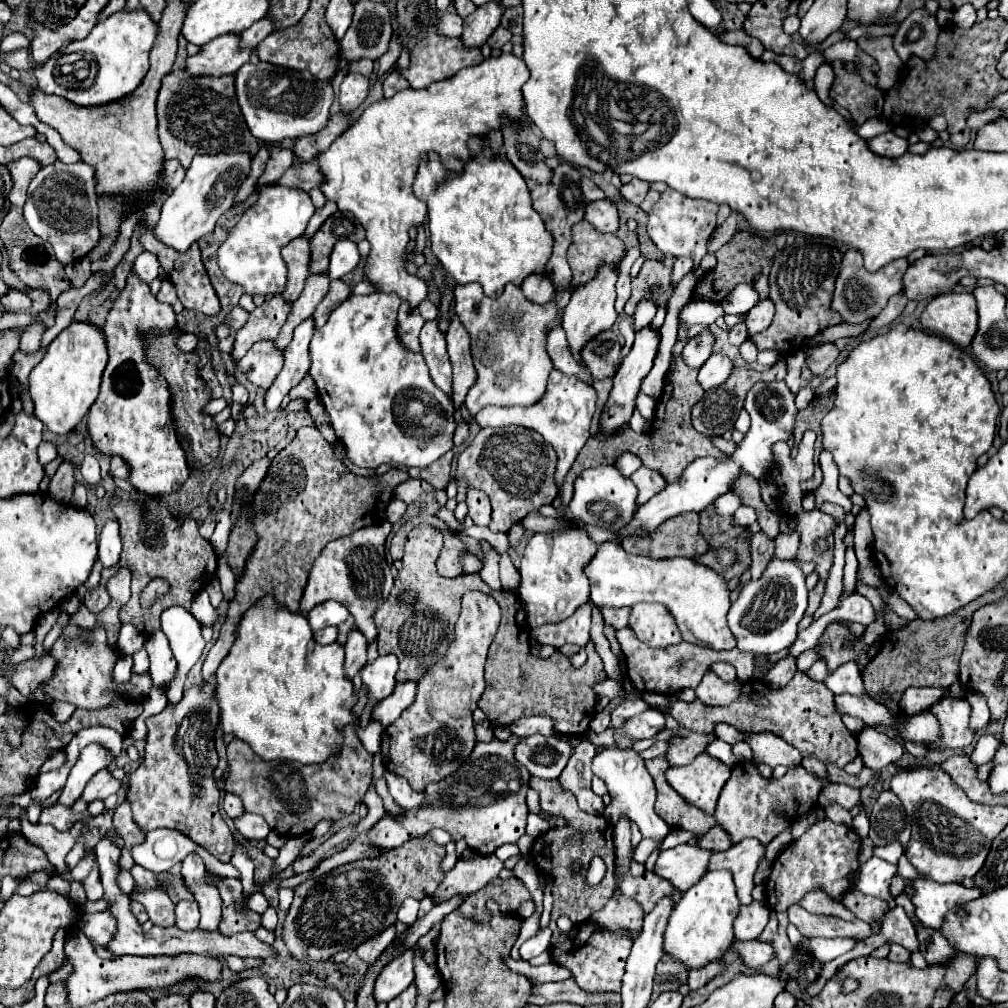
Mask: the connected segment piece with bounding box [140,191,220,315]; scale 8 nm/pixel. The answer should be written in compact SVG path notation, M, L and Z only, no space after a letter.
M170 191L158 193L158 197L160 197L158 203L142 209L142 211L144 211L142 223L146 223L148 227L146 227L146 231L142 233L140 243L146 247L146 251L150 251L150 253L154 253L154 255L158 257L160 267L168 273L170 281L174 283L174 287L176 287L176 291L178 291L178 299L182 301L182 305L184 305L186 309L200 311L200 313L204 313L204 315L216 315L216 313L220 311L220 303L218 303L218 297L216 297L216 293L214 293L214 289L212 289L212 285L210 285L208 273L206 273L206 269L204 269L204 265L202 265L198 243L192 245L192 249L188 249L186 253L176 253L176 251L172 251L172 249L168 249L166 245L160 245L160 241L156 241L156 237L152 237L152 229L154 229L154 225L156 225L156 221L158 221L158 215L160 215L160 205L162 205L162 201L164 201L168 195L170 195Z

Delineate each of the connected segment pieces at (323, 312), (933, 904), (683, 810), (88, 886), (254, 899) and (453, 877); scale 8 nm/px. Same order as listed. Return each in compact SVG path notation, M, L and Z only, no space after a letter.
M336 279L336 281L330 281L330 289L326 293L326 297L320 301L320 305L316 307L316 311L312 313L312 319L314 319L314 327L320 327L326 323L328 315L348 299L350 295L350 285Z
M894 875L890 881L890 895L898 897L900 893L906 893L906 887L912 887L914 893L910 895L910 901L914 905L916 917L930 929L940 929L944 923L944 913L950 909L956 909L960 915L962 903L972 901L982 895L978 887L964 887L960 883L936 883L930 879L902 879L900 875Z
M656 757L646 761L648 773L654 777L656 789L658 789L658 799L656 799L656 813L668 823L674 825L676 829L692 831L698 839L716 825L714 815L706 815L688 801L684 801L666 781L664 771L668 769L666 757Z
M96 869L86 877L84 889L86 889L86 899L88 899L88 901L98 901L98 899L100 899L102 883L100 883L100 875L96 873Z
M254 893L254 895L250 897L248 905L250 905L252 911L256 911L256 913L260 913L260 915L268 909L268 901L266 901L266 897L264 897L262 893Z
M474 855L470 859L458 859L456 867L442 879L442 885L432 895L434 905L442 899L448 899L452 895L470 895L478 889L482 889L486 883L498 877L502 871L502 861L494 855Z

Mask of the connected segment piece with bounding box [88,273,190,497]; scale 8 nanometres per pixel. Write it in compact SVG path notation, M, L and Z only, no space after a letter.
M130 273L126 287L116 297L102 327L108 347L108 365L102 375L100 395L88 413L88 429L94 447L104 455L124 457L130 465L130 483L138 491L154 497L178 491L190 475L186 453L172 429L166 379L160 377L152 363L148 363L142 345L144 333L170 333L174 327L174 309L168 303L158 303L148 285L136 281Z

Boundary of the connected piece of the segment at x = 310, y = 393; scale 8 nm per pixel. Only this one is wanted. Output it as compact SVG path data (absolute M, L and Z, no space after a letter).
M306 374L304 379L302 379L302 381L300 381L300 383L296 385L292 391L290 391L290 399L292 400L302 398L309 401L317 396L318 391L316 387L314 387L314 381L312 381L312 377L308 374Z

